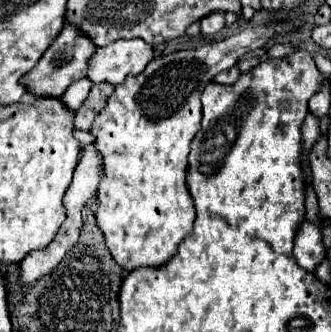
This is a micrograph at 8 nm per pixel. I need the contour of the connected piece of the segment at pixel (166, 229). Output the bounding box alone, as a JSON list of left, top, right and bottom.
[89,19,303,273]

